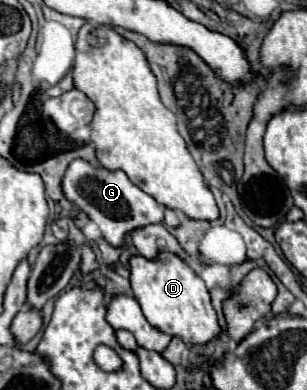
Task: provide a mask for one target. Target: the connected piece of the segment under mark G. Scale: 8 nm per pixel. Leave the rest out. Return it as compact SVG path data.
M74 159L64 177L62 177L62 191L68 201L74 203L74 207L84 213L90 221L94 221L102 237L112 245L112 247L122 247L126 243L126 237L134 229L142 229L152 223L162 223L164 221L164 209L140 187L136 187L126 173L122 171L110 171L100 165L90 165L84 159Z

